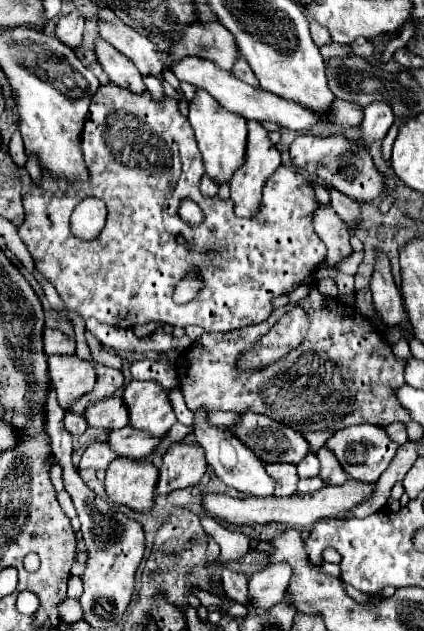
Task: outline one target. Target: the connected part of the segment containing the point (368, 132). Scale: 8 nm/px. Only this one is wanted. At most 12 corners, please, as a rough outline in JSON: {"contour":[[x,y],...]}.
{"contour":[[390,102],[364,108],[362,142],[382,140],[394,122]]}

